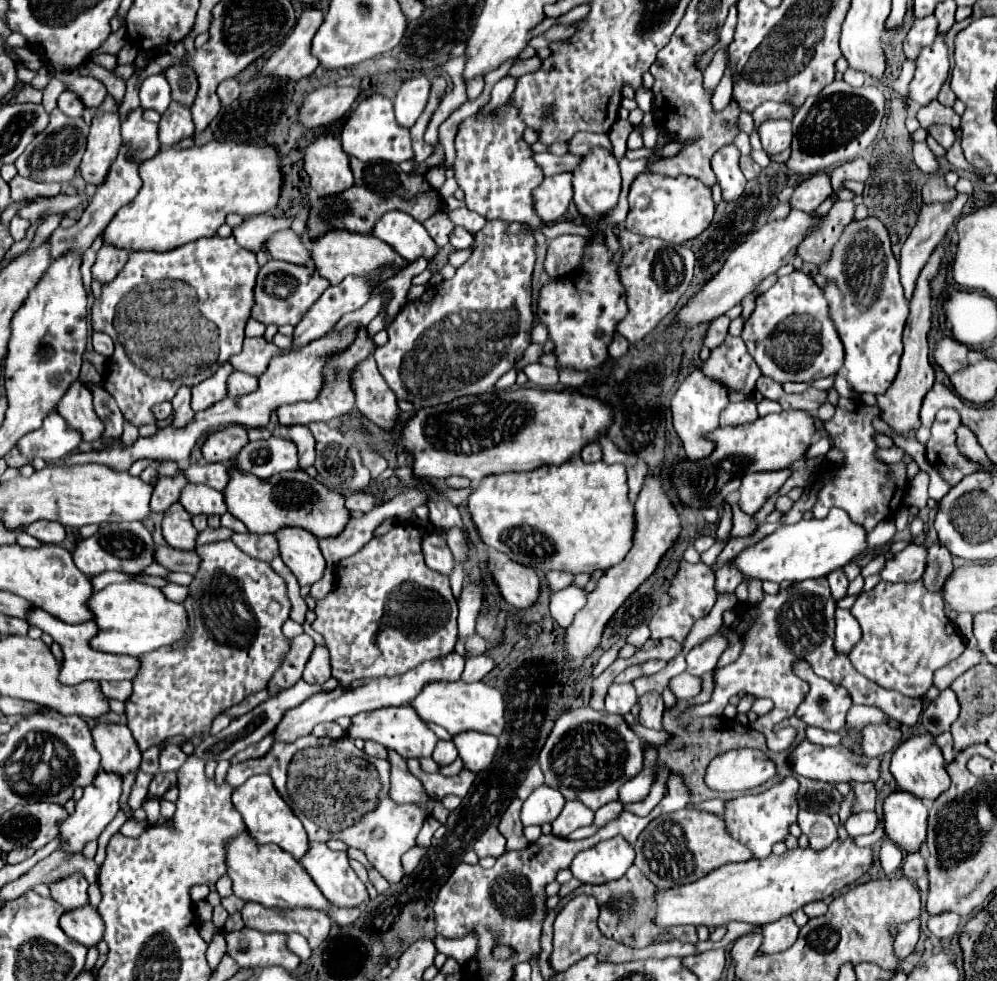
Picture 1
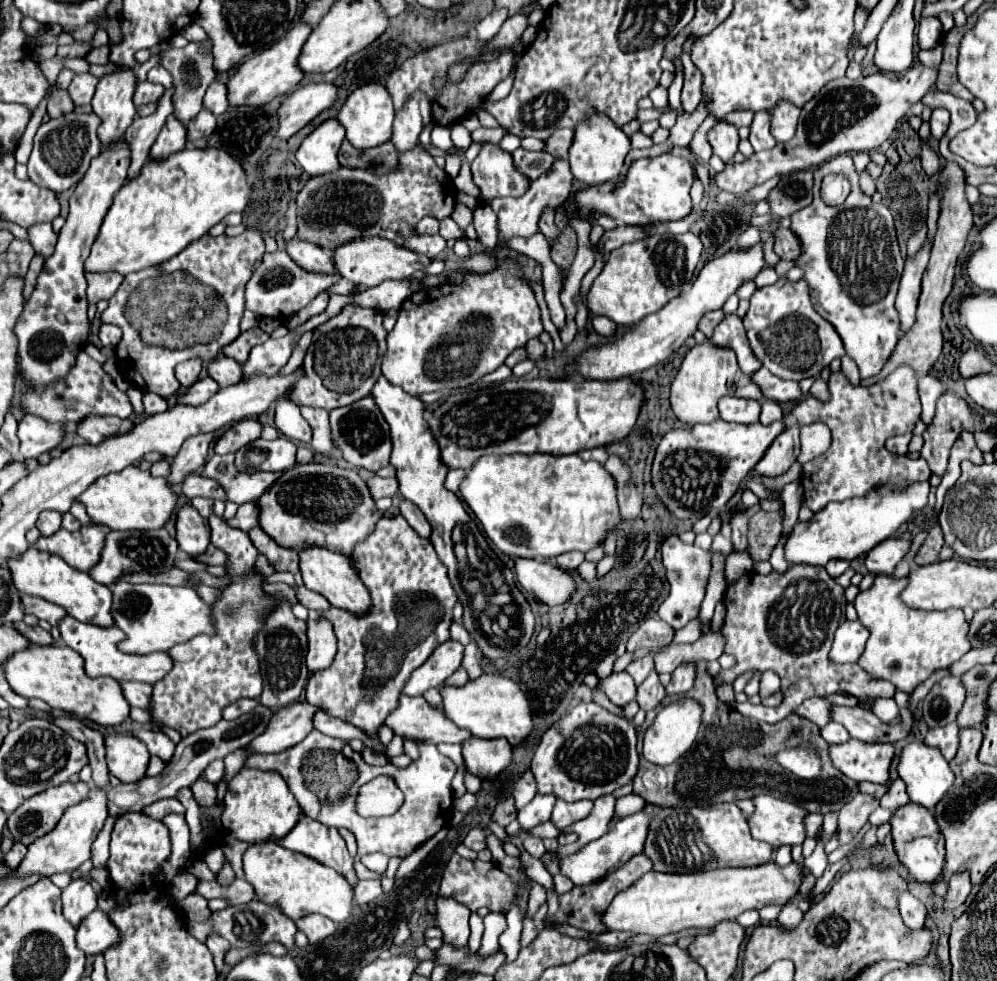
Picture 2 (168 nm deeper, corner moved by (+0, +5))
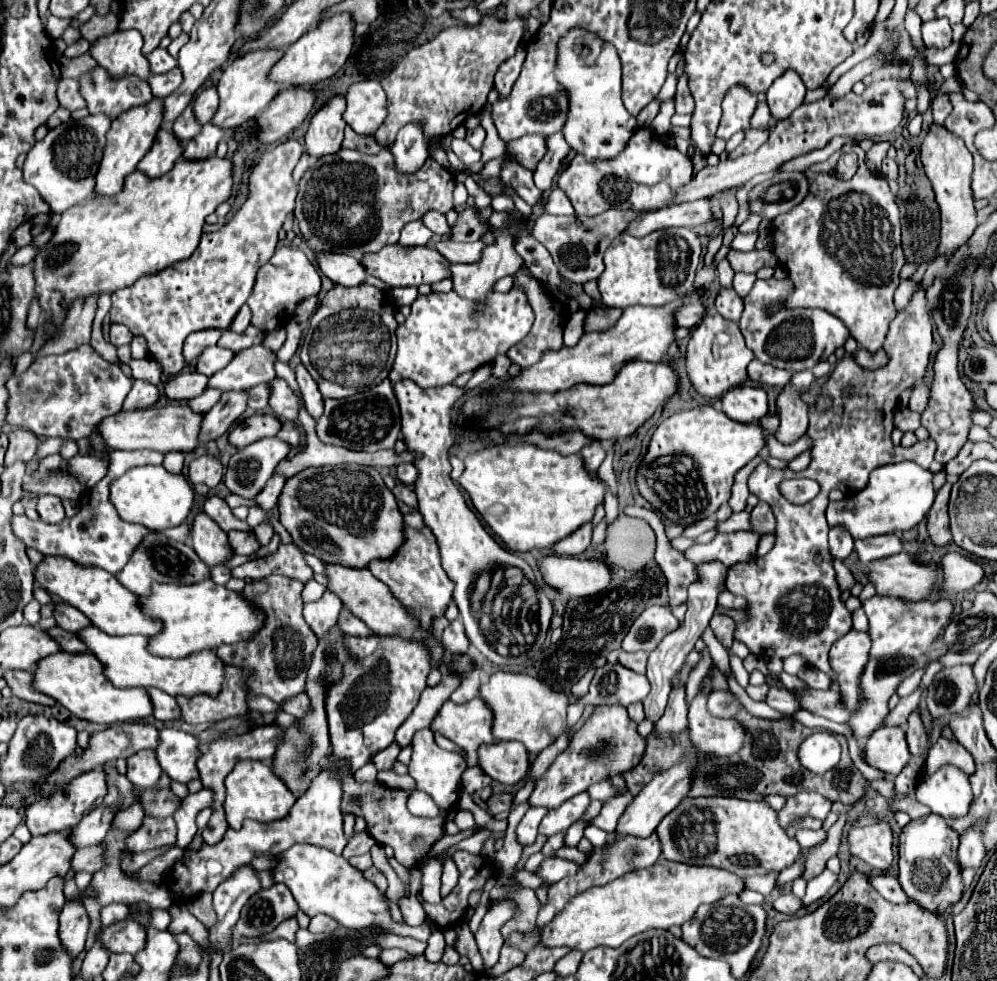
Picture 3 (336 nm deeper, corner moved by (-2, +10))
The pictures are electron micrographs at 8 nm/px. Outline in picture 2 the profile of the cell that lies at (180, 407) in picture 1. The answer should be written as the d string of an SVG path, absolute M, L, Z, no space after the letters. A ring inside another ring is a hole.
M183 361L175 369L175 377L185 389L189 389L199 379L199 373L201 373L201 361Z

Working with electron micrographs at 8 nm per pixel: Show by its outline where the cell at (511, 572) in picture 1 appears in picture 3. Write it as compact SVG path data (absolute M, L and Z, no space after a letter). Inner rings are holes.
M543 556L539 568L549 586L569 596L595 596L611 582L611 568L603 560Z

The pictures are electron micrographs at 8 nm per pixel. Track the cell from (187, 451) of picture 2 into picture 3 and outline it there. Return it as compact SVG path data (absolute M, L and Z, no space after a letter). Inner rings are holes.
M229 390L223 392L219 402L205 414L203 418L203 444L217 440L221 434L225 434L233 422L241 418L241 414L247 408L249 390Z

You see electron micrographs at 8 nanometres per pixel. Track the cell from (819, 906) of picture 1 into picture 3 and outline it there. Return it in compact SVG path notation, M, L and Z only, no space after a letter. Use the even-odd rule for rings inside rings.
M843 810L843 814L839 816L839 820L833 824L833 828L827 832L827 840L809 848L809 850L803 850L803 874L801 878L803 880L811 880L815 878L817 874L821 874L825 870L825 864L831 856L837 854L837 848L841 844L841 832L843 832L843 824L845 824L845 818L847 818L847 810Z

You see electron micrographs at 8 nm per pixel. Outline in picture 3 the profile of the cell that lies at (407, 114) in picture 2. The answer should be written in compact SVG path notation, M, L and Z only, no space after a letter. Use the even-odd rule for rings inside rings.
M407 124L407 128L399 130L391 154L395 158L395 170L401 174L413 174L423 166L429 152L427 140L423 140L423 132L419 132L417 124Z

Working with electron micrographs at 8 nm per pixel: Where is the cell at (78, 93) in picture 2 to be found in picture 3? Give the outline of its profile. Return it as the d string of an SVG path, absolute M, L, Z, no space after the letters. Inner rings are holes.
M61 78L57 88L57 100L61 108L67 108L69 112L85 108L83 96L79 96L79 80L77 78Z

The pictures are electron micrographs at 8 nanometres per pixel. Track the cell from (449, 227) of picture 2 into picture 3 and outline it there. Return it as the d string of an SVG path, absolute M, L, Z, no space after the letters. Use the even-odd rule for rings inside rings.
M435 210L425 212L423 218L421 218L421 222L423 222L437 238L441 238L441 236L447 234L449 224L447 224L447 220L445 220L445 214L441 214L441 212L435 212Z

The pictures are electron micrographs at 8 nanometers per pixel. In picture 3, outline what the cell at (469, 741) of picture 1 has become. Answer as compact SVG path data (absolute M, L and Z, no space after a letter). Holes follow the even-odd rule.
M497 742L479 748L479 766L501 784L519 784L529 770L529 754L519 742Z

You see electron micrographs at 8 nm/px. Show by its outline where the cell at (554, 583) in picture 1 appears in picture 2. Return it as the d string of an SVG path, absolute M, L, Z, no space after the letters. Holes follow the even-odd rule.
M563 553L561 557L557 557L555 561L557 561L557 565L561 567L561 569L565 569L565 571L575 571L581 563L583 563L583 553Z

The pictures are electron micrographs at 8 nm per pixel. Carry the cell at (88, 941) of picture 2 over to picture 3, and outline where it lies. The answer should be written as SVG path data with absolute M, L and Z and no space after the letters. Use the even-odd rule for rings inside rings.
M133 918L123 920L123 924L115 924L115 928L101 928L99 936L107 940L107 948L111 948L111 952L127 952L133 956L147 944L145 928Z

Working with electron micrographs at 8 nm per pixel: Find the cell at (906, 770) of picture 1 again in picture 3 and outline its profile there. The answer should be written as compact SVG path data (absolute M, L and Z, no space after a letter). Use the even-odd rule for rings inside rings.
M943 768L917 786L917 800L951 822L969 814L973 792L959 768Z

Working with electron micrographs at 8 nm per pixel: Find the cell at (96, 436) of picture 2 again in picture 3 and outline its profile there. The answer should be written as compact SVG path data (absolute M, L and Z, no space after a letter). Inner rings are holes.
M169 404L161 408L147 408L147 410L133 410L133 412L119 412L103 424L99 424L99 432L107 440L109 448L115 450L157 450L161 454L169 452L183 452L189 454L201 446L199 434L201 434L201 422L203 414L191 410L187 404Z

